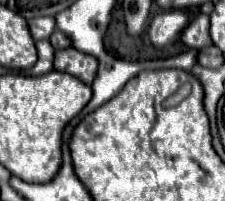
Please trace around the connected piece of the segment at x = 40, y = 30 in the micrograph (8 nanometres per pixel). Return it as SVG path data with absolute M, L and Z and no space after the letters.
M35 17L29 23L29 31L31 31L31 37L35 41L39 39L49 39L49 35L55 31L55 19L53 17Z

